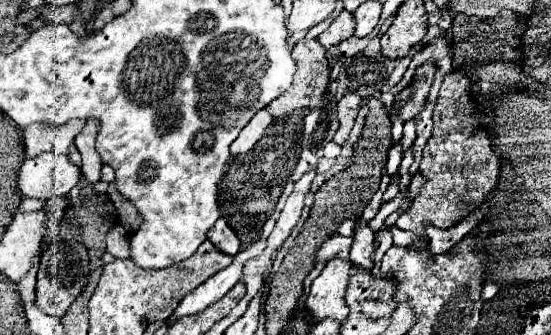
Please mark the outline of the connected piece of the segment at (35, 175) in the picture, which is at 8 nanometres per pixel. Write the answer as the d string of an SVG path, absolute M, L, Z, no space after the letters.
M43 153L27 159L17 175L17 187L23 197L49 199L55 195L67 195L79 183L81 171L65 157Z

